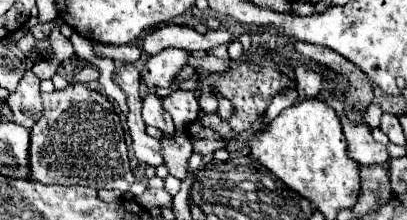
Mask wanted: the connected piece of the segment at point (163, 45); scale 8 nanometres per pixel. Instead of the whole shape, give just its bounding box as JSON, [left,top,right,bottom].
[142,25,232,55]

